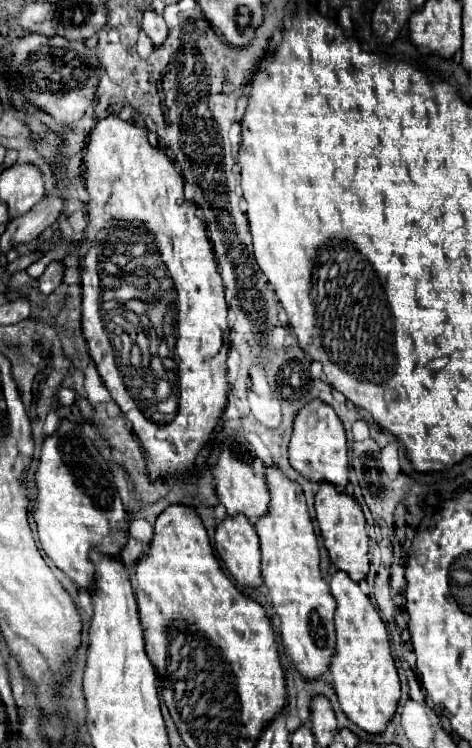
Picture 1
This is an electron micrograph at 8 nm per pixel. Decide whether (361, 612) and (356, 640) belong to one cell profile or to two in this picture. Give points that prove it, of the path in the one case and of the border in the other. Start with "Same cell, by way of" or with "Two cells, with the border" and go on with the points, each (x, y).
Same cell, by way of (359, 623), (361, 642)

